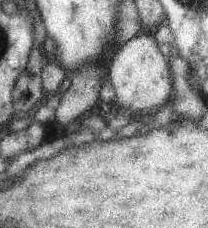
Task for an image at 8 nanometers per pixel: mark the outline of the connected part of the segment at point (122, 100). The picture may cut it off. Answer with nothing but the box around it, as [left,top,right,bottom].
[107,31,172,114]

